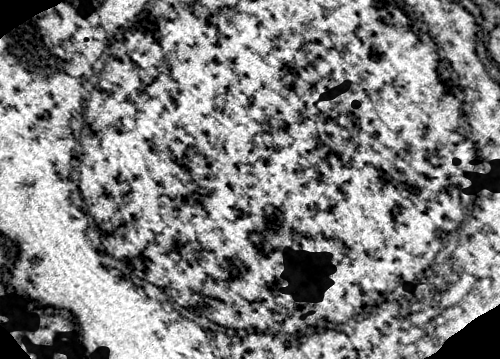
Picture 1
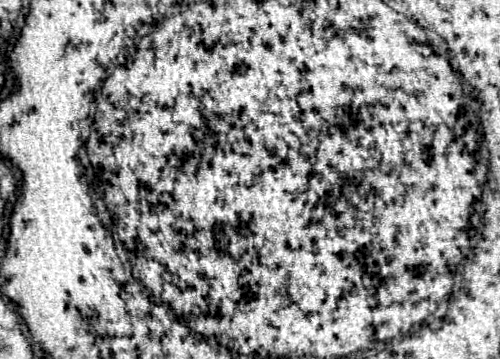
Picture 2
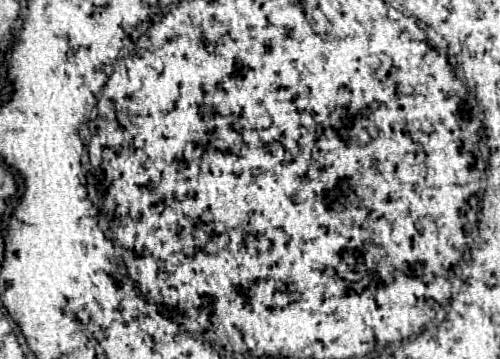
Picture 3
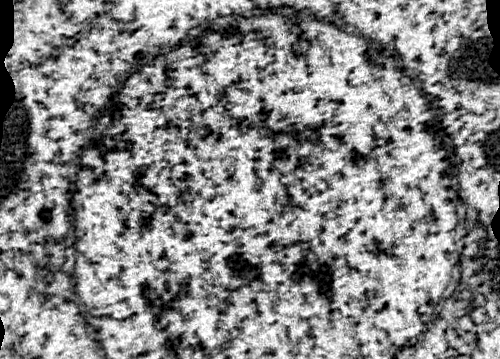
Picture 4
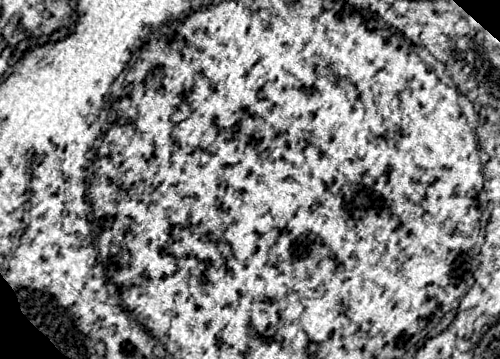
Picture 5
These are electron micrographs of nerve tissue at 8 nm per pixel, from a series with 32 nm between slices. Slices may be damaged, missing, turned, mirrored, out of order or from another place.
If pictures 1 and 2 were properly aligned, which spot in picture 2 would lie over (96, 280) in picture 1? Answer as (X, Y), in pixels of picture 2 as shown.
(63, 164)

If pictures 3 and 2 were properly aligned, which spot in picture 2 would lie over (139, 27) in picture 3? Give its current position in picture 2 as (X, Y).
(140, 28)

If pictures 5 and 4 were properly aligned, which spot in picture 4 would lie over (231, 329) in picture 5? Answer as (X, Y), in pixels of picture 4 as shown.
(132, 273)

